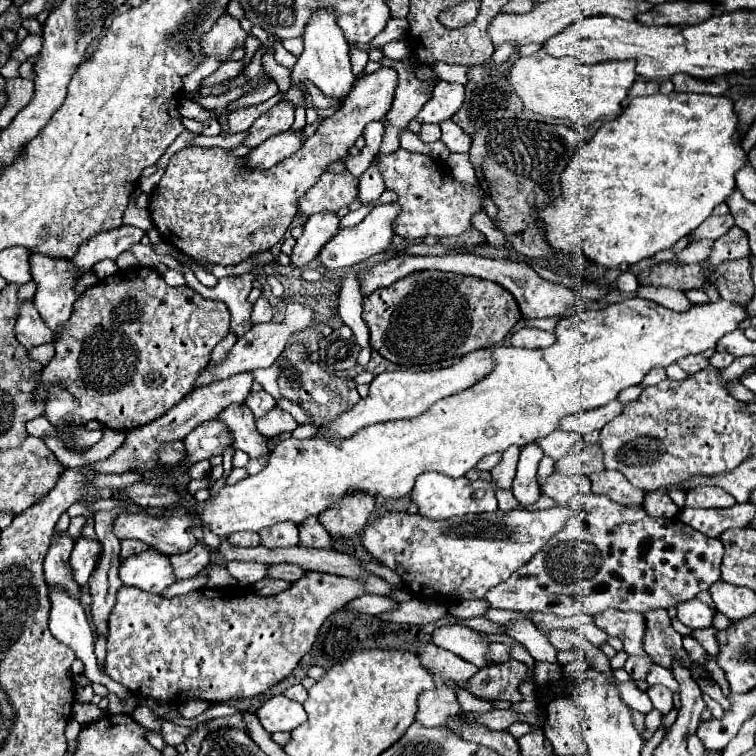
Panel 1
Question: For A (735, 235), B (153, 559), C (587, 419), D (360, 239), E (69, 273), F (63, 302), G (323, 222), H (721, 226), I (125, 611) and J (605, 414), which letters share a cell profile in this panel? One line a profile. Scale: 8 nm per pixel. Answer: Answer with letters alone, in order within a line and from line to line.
A
B
C J
D
E F
G
H
I

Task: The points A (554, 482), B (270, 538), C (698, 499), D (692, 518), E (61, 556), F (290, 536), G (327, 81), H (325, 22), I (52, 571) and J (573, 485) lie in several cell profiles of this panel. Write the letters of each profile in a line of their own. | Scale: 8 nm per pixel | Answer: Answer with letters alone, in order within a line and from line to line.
A J
B F
C
D
E I
G H

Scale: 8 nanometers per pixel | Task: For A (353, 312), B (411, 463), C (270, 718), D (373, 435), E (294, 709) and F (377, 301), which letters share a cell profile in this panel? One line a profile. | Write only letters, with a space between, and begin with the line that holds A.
A
B D
C E
F

